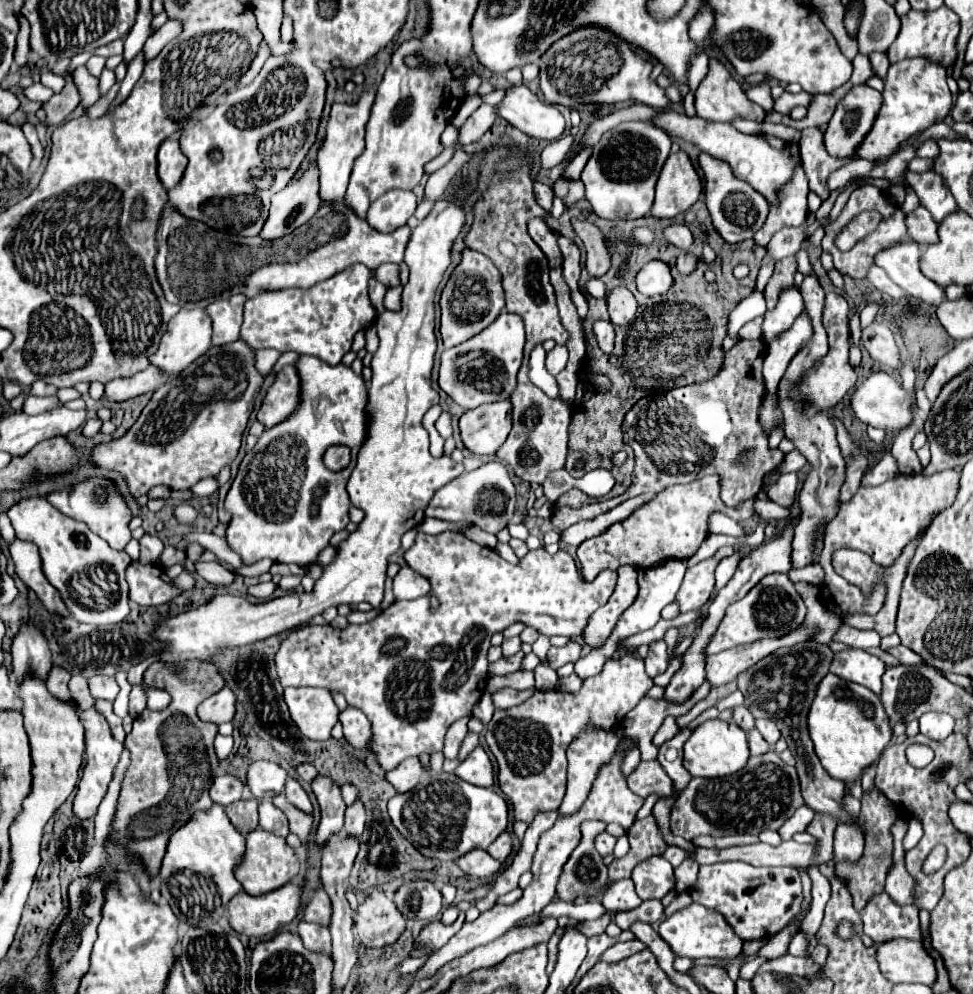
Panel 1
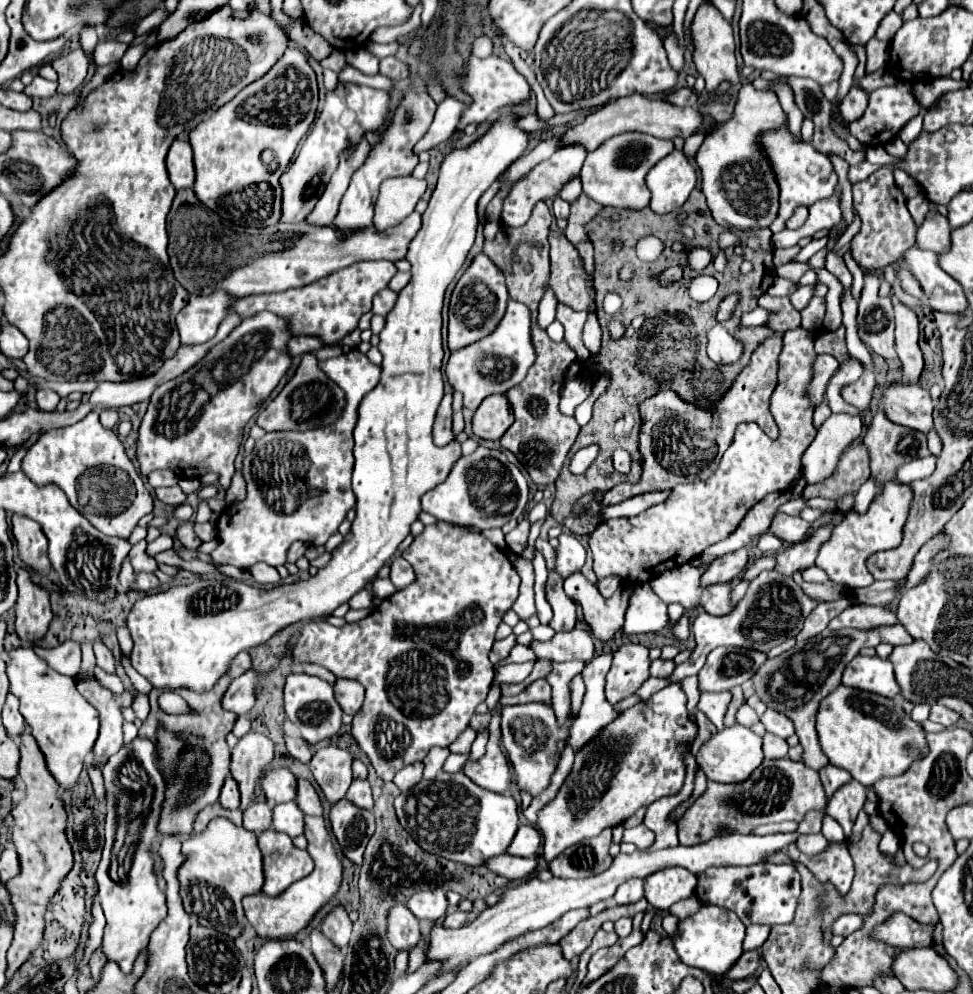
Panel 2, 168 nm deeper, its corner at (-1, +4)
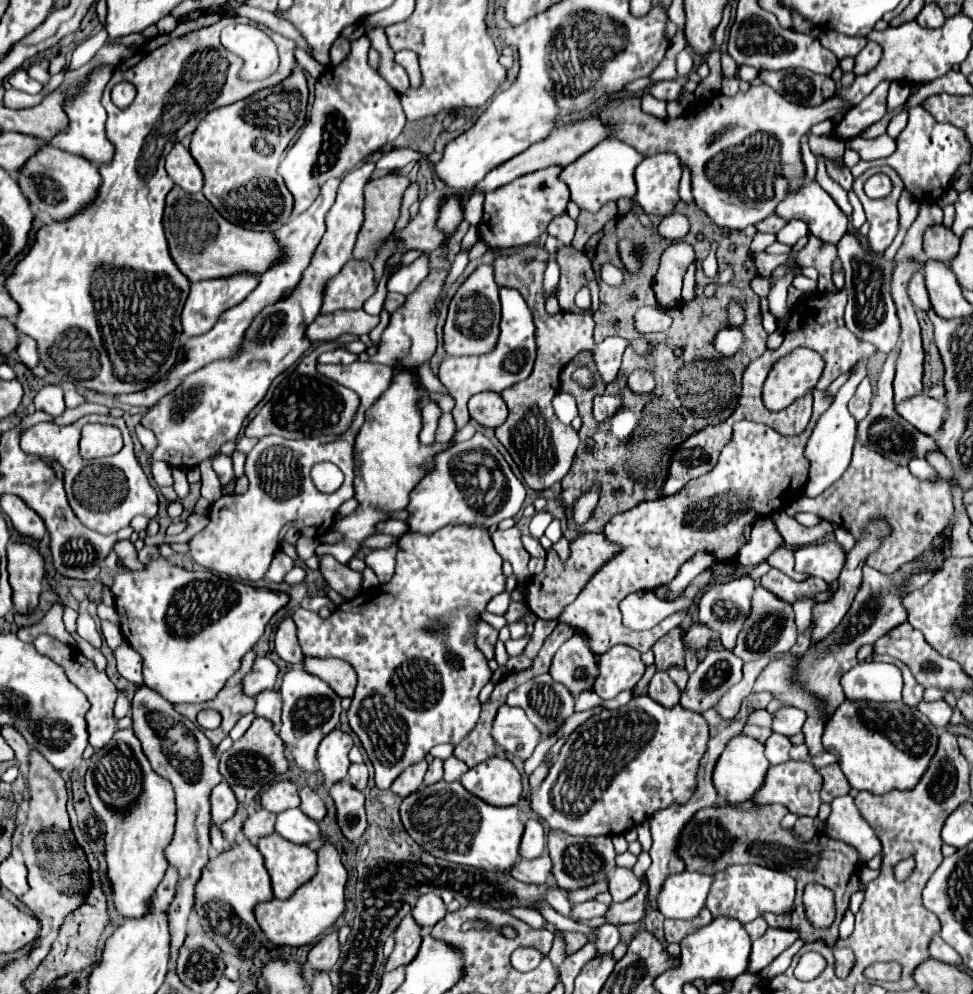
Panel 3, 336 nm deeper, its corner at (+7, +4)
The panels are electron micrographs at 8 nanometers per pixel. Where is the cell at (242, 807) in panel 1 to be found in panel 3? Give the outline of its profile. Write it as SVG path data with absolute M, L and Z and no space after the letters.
M264 808L254 810L254 812L248 816L248 820L244 822L242 832L244 832L244 836L246 836L252 844L256 844L256 840L262 838L262 836L274 834L274 814L268 812L268 810L264 810Z

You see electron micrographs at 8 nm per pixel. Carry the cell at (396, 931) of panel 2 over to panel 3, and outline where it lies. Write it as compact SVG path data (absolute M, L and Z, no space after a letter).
M404 916L392 936L394 936L396 944L394 944L394 952L390 954L390 958L386 962L386 970L394 970L398 966L410 964L422 942L420 926L414 922L412 916Z

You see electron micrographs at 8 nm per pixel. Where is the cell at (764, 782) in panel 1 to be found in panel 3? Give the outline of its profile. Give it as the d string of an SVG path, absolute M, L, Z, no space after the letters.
M788 760L784 764L778 766L770 766L764 778L762 788L746 802L740 804L732 804L732 808L736 810L752 810L752 808L762 808L768 804L782 804L788 808L788 812L796 814L796 816L808 816L808 818L816 818L818 816L818 808L820 808L820 790L822 790L822 776L818 774L818 770L814 770L812 764L808 762L794 762Z

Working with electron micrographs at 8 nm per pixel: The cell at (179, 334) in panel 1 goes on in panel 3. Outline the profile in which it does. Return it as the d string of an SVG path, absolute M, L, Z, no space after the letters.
M232 276L232 278L222 278L222 280L200 280L198 284L192 284L186 304L184 304L184 310L182 310L182 316L180 316L182 318L182 334L188 338L206 334L216 324L216 320L220 318L220 314L224 310L240 304L256 286L258 286L256 276Z

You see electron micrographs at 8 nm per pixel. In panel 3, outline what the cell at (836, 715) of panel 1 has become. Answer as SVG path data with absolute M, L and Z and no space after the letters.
M844 700L834 710L830 720L826 722L824 734L822 734L822 744L830 754L834 754L838 758L838 764L852 788L882 794L882 792L890 792L894 788L898 788L898 790L912 788L922 778L922 772L926 770L930 756L934 756L934 752L936 752L938 732L930 724L930 720L926 720L926 716L922 712L918 712L918 708L916 710L908 708L904 702L878 704L878 702L868 702L868 700Z

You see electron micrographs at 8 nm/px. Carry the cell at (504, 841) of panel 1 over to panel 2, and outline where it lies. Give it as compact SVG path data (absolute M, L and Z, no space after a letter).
M522 824L518 834L514 836L508 854L512 856L536 856L542 844L542 834L532 824Z

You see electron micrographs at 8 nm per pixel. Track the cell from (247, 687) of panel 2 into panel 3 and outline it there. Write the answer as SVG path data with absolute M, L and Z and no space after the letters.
M256 658L252 670L242 680L242 692L250 698L256 698L264 690L272 690L276 684L278 666L268 658Z

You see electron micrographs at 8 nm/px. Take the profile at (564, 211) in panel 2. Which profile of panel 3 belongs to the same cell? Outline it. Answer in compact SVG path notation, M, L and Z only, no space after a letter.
M566 212L554 216L554 220L548 226L548 234L556 236L562 244L570 244L572 236L574 236L574 220Z

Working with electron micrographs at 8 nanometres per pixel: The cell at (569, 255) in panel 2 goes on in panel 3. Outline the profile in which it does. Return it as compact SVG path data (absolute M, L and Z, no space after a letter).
M560 246L556 252L556 262L560 266L560 284L558 284L558 304L564 312L576 312L574 296L582 286L588 286L592 294L590 312L598 308L598 282L590 258L584 252L574 250L572 246Z

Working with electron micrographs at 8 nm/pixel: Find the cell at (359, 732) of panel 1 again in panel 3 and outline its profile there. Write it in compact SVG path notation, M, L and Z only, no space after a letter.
M306 658L304 670L320 676L340 698L352 698L356 688L356 672L354 668L344 660L318 660L318 658Z

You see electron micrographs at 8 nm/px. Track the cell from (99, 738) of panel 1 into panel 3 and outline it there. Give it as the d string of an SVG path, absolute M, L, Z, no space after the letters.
M42 634L42 636L38 636L38 638L34 640L34 648L36 648L40 654L44 654L44 656L52 658L54 662L58 662L58 664L64 668L66 676L74 682L74 686L76 686L80 692L86 694L88 702L92 704L90 710L88 710L88 714L86 714L90 744L94 746L94 750L104 748L104 746L112 740L112 736L116 734L116 730L118 730L116 718L114 718L114 714L112 714L114 702L116 702L116 698L118 698L116 686L110 682L110 678L106 676L106 672L100 672L100 670L94 666L94 662L88 660L76 646L66 646L66 644L62 644L62 642L58 642L56 638Z

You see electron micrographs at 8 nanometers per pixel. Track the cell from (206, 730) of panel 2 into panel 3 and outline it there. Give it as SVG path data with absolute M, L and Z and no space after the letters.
M252 650L244 654L242 666L240 666L238 672L224 684L224 688L216 694L214 700L208 700L208 702L204 702L204 704L172 704L178 712L184 712L184 708L214 708L216 712L220 712L222 724L220 724L216 730L202 730L202 732L208 736L208 740L212 742L214 748L222 742L222 738L228 736L228 732L234 728L234 724L236 724L242 716L254 712L254 704L256 704L256 702L254 702L252 698L248 698L248 696L242 696L242 692L240 692L240 680L242 680L242 676L246 676L246 672L250 672L254 658L256 658L256 654L254 654Z

